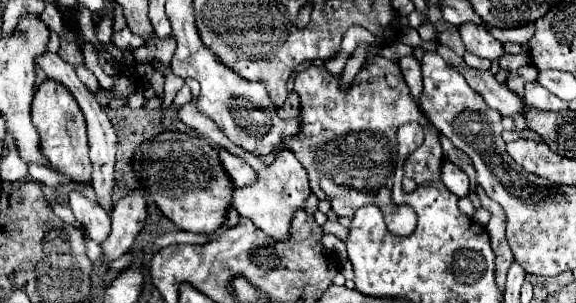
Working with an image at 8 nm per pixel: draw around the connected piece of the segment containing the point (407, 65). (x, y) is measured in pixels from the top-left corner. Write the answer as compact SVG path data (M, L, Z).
M412 55L398 59L398 65L402 69L402 75L410 87L412 97L418 101L418 95L422 93L422 73L420 73L420 61L414 59Z

